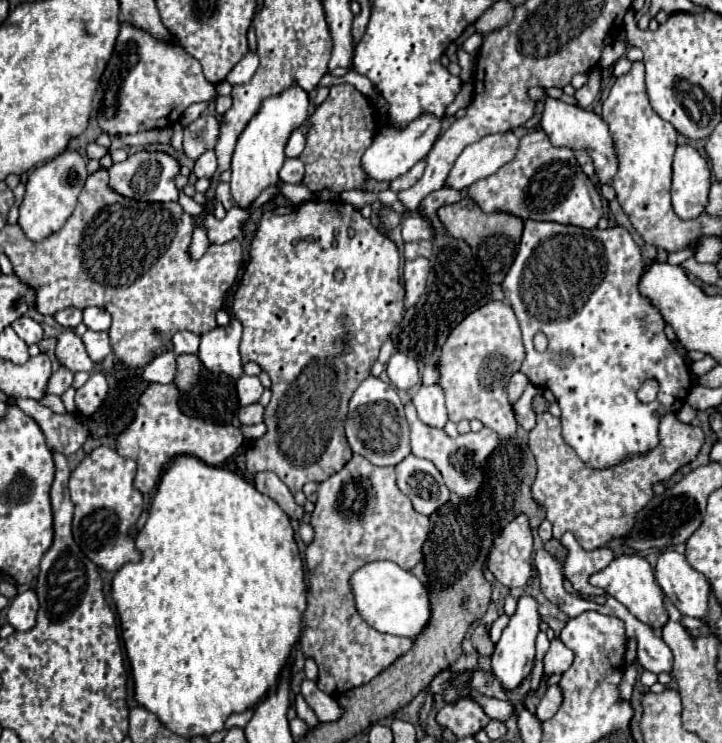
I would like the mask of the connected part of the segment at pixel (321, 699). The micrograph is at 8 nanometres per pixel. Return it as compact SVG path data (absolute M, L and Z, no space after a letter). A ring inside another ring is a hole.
M305 680L301 684L300 694L303 696L307 704L313 708L313 712L317 714L319 722L333 722L337 720L343 710L339 706L339 702L335 700L335 696L327 696L323 694L315 682Z

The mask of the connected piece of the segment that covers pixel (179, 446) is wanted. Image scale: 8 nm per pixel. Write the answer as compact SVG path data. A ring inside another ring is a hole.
M151 384L139 398L135 420L117 438L117 454L133 458L137 462L135 488L143 494L151 494L157 488L163 468L175 456L195 456L205 464L219 466L243 444L243 434L233 425L213 424L185 416L177 406L175 384Z

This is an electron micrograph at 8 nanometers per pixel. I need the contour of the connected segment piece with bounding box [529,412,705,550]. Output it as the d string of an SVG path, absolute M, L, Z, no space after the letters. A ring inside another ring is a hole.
M543 412L537 416L537 426L529 432L529 448L537 460L537 478L531 486L533 500L547 512L553 524L553 538L571 532L583 550L595 550L613 538L625 536L635 522L635 514L653 498L651 486L669 480L681 466L689 464L701 450L705 434L701 428L683 424L675 414L667 414L659 426L661 442L647 454L635 456L629 462L607 470L587 468L569 448L559 430L559 418Z

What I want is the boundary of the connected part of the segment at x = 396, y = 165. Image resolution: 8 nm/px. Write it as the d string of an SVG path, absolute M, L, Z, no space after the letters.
M423 114L415 122L411 122L403 130L393 130L393 128L383 128L381 132L375 134L373 144L365 150L361 158L361 168L367 174L369 180L377 182L391 182L399 176L403 176L409 168L413 168L421 158L427 156L427 152L433 148L437 136L441 130L441 120L435 118L433 114Z

